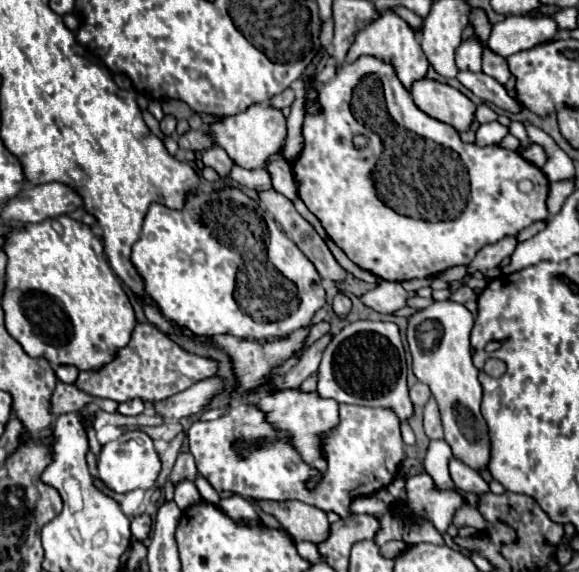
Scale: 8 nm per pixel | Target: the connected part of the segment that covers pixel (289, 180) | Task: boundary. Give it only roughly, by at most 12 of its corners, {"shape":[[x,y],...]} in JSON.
{"shape":[[284,159],[270,161],[268,173],[278,193],[298,197],[298,179]]}

